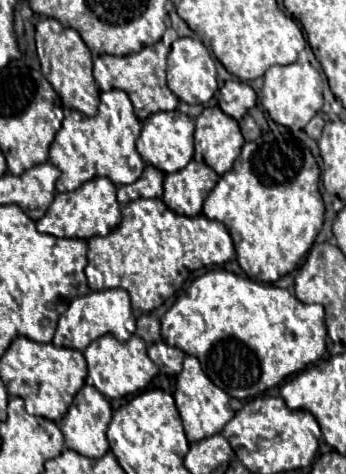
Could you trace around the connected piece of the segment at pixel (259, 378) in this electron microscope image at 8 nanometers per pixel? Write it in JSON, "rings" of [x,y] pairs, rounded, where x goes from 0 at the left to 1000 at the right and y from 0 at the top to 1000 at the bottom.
{"rings":[[[604,570],[465,671],[465,709],[581,764],[610,806],[662,835],[720,844],[939,747],[934,646],[876,641],[835,612],[731,595],[656,570]]]}

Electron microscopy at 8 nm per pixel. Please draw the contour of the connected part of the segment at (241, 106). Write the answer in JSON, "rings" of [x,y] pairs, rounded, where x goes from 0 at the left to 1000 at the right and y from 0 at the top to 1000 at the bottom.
{"rings":[[[662,169],[645,177],[645,186],[633,190],[633,228],[679,249],[697,253],[720,228],[731,228],[743,219],[743,198],[737,190],[697,169]]]}

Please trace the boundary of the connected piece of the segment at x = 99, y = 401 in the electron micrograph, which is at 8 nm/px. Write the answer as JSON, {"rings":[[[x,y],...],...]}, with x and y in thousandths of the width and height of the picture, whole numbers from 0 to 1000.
{"rings":[[[240,814],[217,840],[205,861],[194,865],[188,882],[176,886],[176,911],[188,920],[188,937],[194,945],[251,962],[251,966],[286,966],[315,949],[315,932],[303,924],[309,899],[321,890],[321,852],[309,848],[309,840],[269,814]]]}

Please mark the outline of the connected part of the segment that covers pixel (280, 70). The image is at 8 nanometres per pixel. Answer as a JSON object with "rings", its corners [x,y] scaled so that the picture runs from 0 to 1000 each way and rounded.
{"rings":[[[847,131],[835,139],[783,139],[766,152],[766,177],[754,190],[754,219],[789,257],[829,266],[838,276],[876,274],[887,257],[928,232],[928,156],[893,131]]]}

